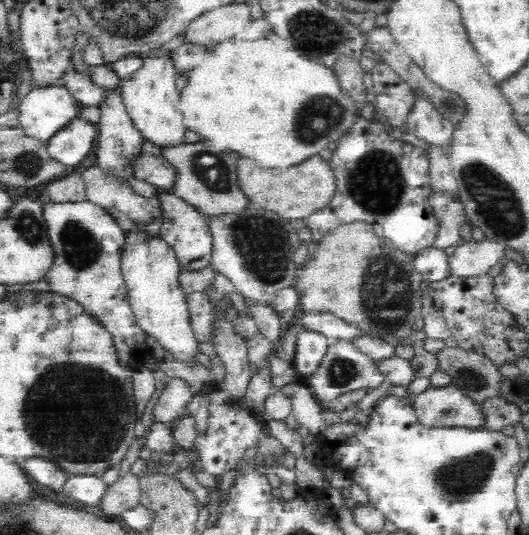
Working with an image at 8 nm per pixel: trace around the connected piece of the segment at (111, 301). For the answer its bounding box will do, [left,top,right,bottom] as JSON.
[24,201,150,369]

